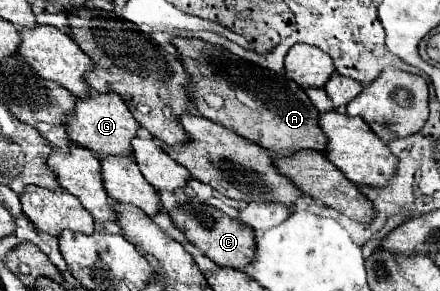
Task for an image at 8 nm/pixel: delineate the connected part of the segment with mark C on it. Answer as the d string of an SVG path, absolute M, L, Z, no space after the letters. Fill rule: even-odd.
M190 200L190 202L178 204L172 212L168 212L168 216L172 218L174 226L186 236L186 240L190 244L194 244L204 256L208 256L218 266L242 270L246 264L252 262L252 258L254 258L252 228L238 222L236 218L226 216L222 210L208 206L208 204L200 204L200 202L196 202L196 206L194 206L194 202Z

